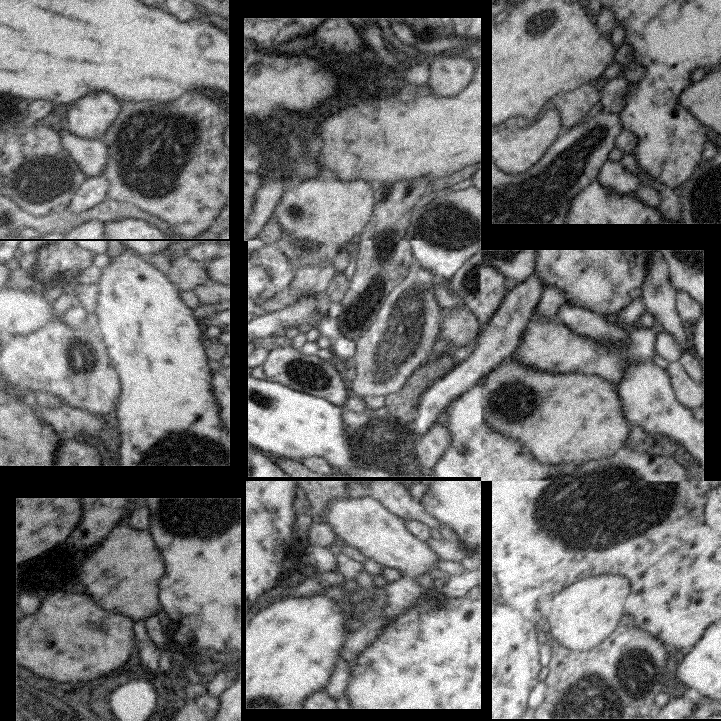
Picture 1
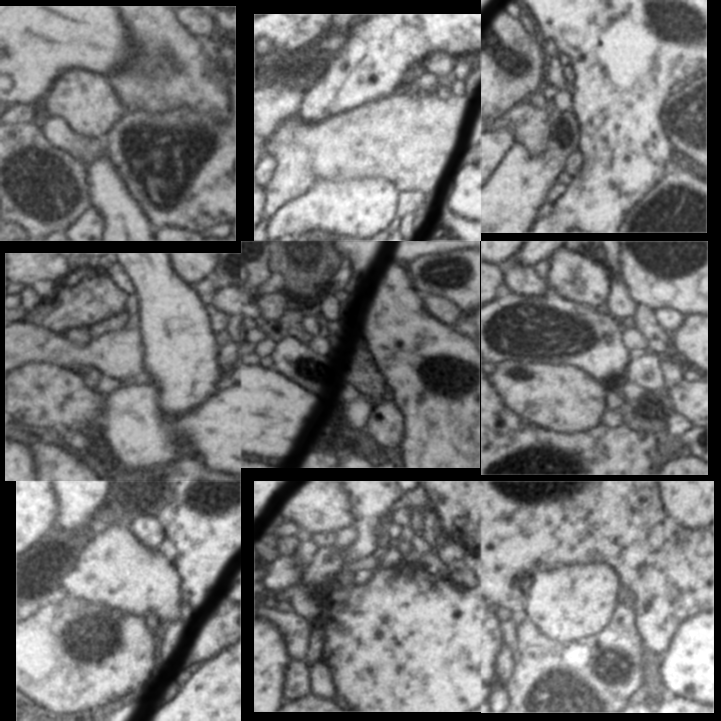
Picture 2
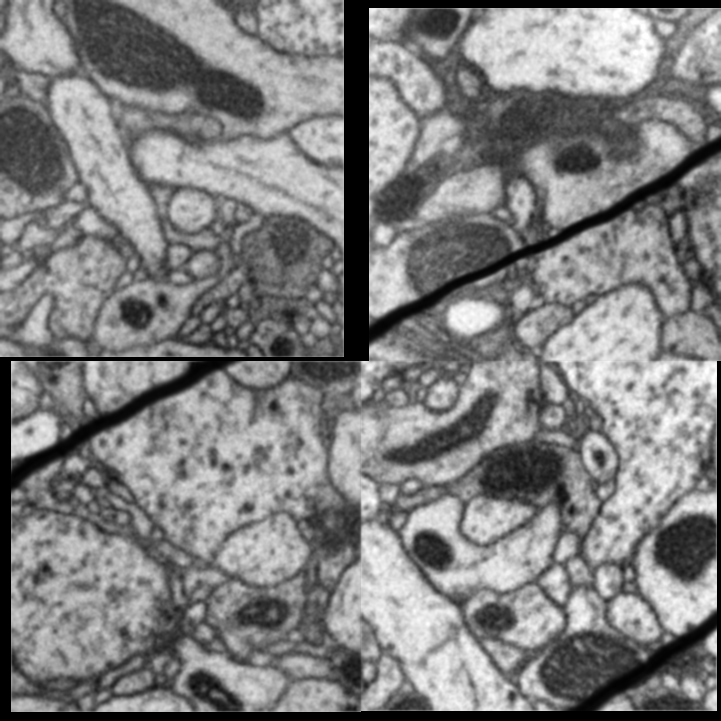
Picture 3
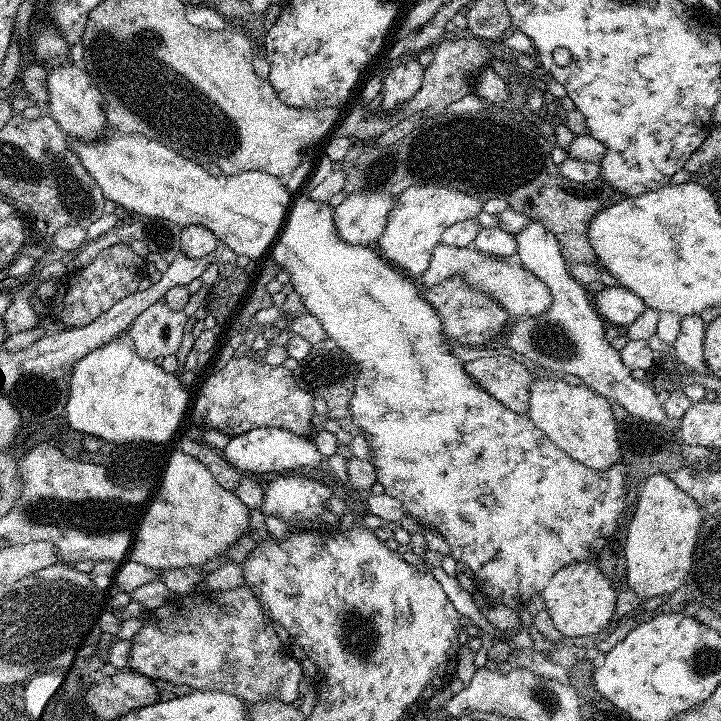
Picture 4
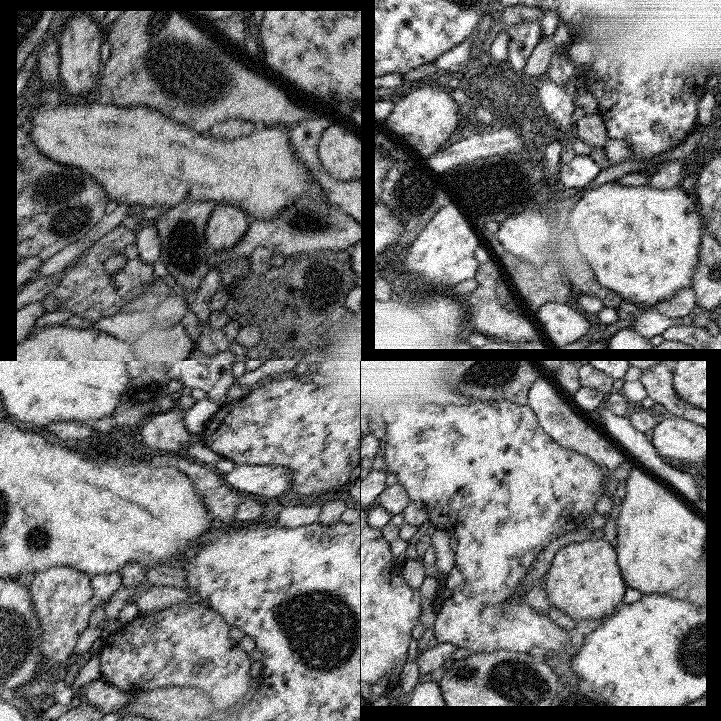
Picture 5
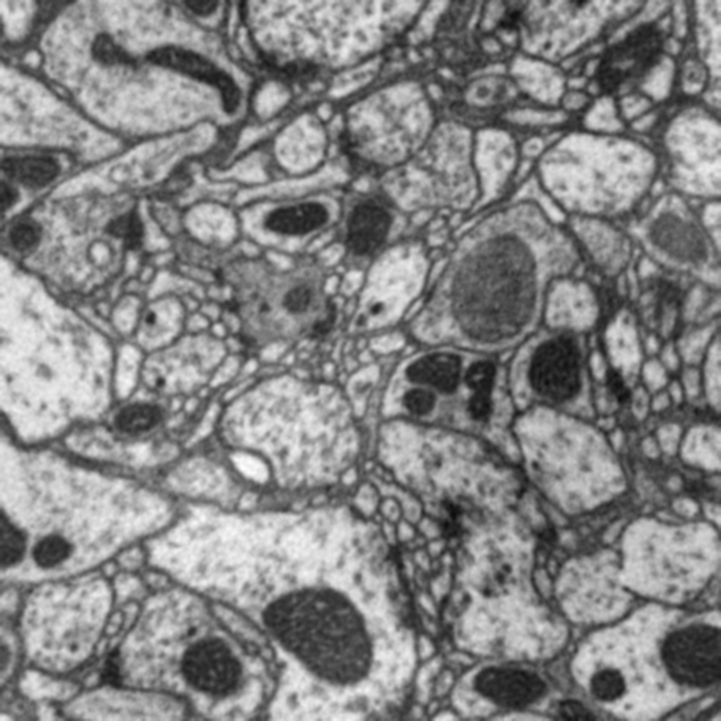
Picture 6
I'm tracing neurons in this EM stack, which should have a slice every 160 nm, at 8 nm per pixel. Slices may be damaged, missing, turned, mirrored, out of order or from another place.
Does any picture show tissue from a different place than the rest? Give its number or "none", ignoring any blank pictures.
none

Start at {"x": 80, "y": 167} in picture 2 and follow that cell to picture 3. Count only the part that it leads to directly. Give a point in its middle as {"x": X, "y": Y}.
{"x": 16, "y": 145}

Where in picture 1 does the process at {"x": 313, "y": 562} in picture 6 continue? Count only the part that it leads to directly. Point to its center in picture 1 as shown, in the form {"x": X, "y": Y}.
{"x": 456, "y": 662}

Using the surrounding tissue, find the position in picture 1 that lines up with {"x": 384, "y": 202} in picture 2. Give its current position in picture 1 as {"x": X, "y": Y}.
{"x": 366, "y": 203}

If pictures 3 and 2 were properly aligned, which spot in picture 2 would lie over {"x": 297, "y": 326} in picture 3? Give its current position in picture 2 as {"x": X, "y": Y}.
{"x": 306, "y": 349}

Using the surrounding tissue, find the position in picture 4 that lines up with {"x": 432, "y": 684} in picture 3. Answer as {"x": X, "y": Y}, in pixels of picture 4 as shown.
{"x": 367, "y": 342}

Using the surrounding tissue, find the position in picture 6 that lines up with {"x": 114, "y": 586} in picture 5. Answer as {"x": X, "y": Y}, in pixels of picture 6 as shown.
{"x": 135, "y": 592}

